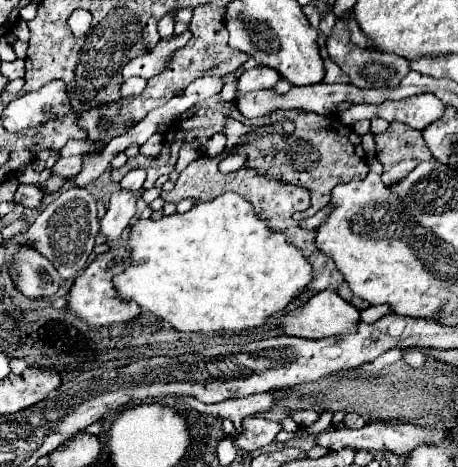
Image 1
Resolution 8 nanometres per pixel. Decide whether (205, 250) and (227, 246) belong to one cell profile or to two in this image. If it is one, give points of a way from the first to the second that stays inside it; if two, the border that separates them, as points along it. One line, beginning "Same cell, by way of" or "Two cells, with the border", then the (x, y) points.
Same cell, by way of (216, 246)

